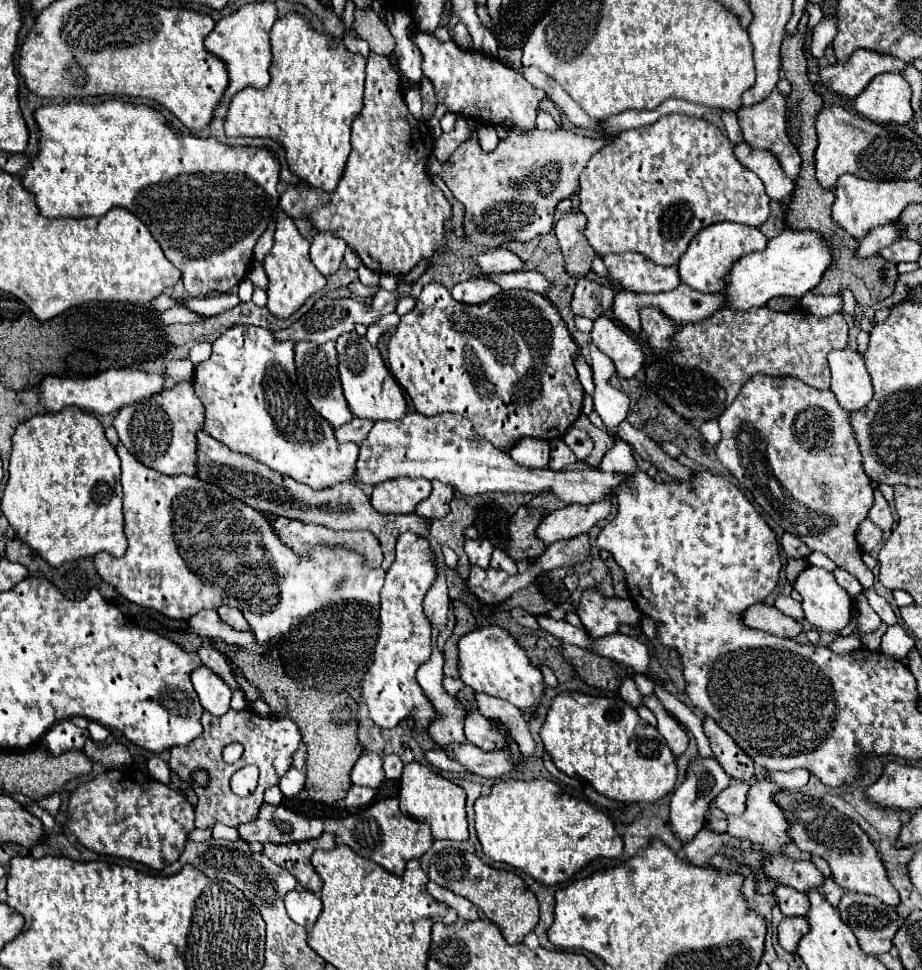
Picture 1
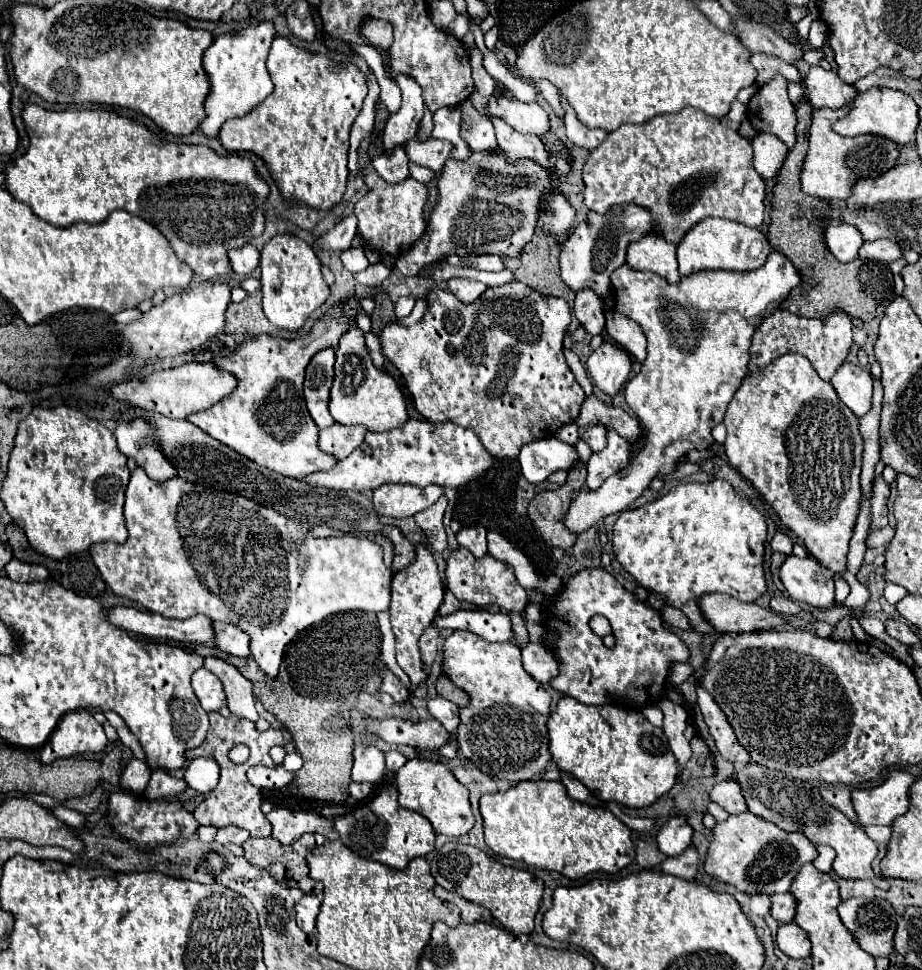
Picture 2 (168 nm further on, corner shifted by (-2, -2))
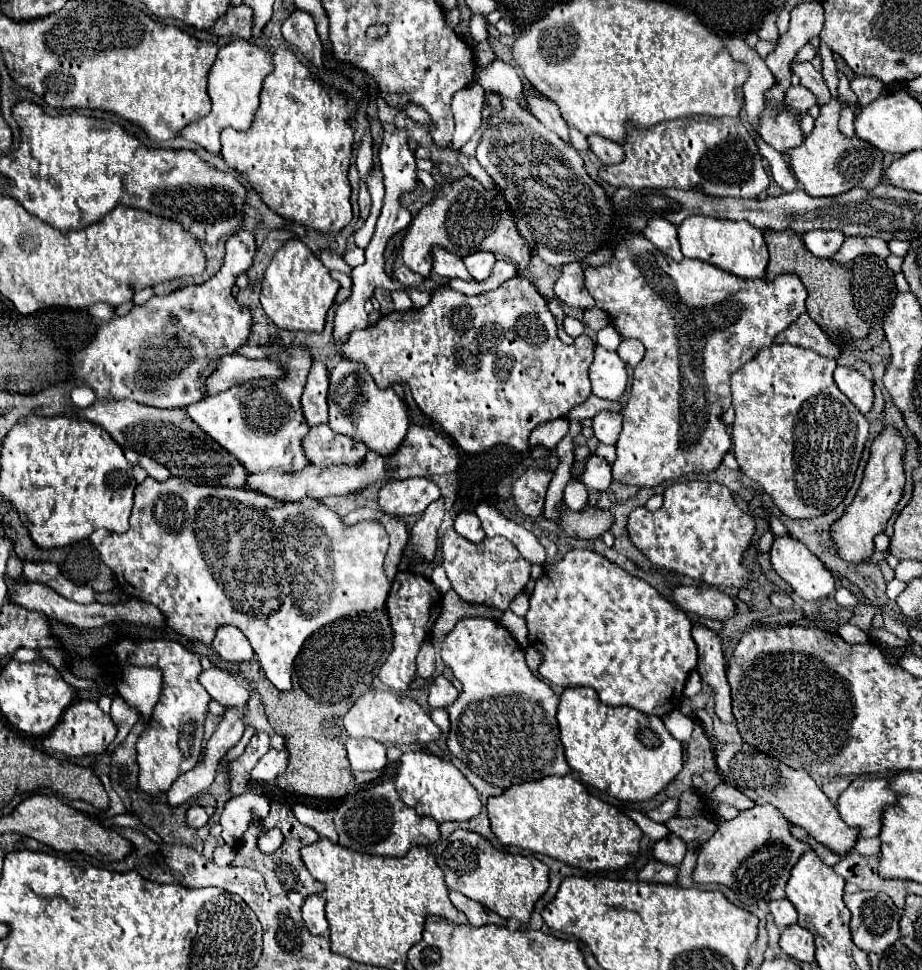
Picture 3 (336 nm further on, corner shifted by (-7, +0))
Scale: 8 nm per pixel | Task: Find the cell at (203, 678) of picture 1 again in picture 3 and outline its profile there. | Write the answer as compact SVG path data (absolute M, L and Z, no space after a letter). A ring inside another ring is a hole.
M220 668L204 670L198 680L206 688L206 692L224 708L240 708L250 698L248 686L226 670Z

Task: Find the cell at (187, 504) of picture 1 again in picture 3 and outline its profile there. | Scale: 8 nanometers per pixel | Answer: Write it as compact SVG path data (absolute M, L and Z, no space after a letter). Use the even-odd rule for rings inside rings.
M170 476L166 482L158 482L154 478L146 478L142 484L136 486L136 498L134 498L134 510L130 520L130 530L126 534L116 534L112 530L98 530L90 536L92 544L100 552L102 562L114 572L118 578L118 584L134 598L144 600L148 604L154 604L166 618L166 624L192 640L200 640L204 644L210 644L214 640L214 634L220 626L232 624L244 632L244 636L250 640L254 654L258 658L258 664L262 666L266 678L278 688L278 690L290 690L292 688L292 668L294 660L304 644L304 640L318 628L335 622L341 617L386 610L384 600L390 590L390 580L384 572L384 556L388 550L388 534L380 522L358 522L354 526L348 526L342 522L342 518L330 510L326 504L318 500L300 500L294 504L270 504L266 496L254 496L252 492L242 492L242 488L218 488L218 486L194 486L188 480ZM312 568L312 570L310 570ZM310 570L310 572L308 572ZM318 582L324 582L324 586L318 588ZM380 582L380 584L378 584ZM170 584L170 588L166 586ZM320 600L328 600L326 608L320 606Z

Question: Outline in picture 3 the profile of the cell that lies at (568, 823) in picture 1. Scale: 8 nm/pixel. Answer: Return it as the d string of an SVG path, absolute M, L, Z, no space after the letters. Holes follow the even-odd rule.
M548 776L534 782L512 786L504 790L500 796L488 798L488 816L490 828L500 844L546 854L570 866L578 866L582 870L618 870L636 862L640 854L640 828L622 810L592 796L588 788L572 776Z

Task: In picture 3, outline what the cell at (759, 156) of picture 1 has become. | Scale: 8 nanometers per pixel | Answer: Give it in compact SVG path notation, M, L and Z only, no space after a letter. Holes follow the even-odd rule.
M790 86L782 106L774 102L766 102L760 114L758 134L764 142L768 142L778 152L786 152L788 148L800 146L804 142L804 134L800 130L800 120L806 116L808 108L816 106L814 96L810 96L804 86Z

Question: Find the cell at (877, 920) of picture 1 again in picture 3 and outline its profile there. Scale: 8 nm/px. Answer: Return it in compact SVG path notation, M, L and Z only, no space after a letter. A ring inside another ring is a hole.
M884 892L844 894L844 904L852 912L852 942L860 950L882 954L900 938L896 908Z

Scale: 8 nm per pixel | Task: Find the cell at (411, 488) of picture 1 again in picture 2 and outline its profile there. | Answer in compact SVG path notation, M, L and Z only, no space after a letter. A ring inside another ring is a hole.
M383 484L373 490L373 506L379 516L405 518L413 516L439 500L443 488L437 484L419 488L405 484Z

